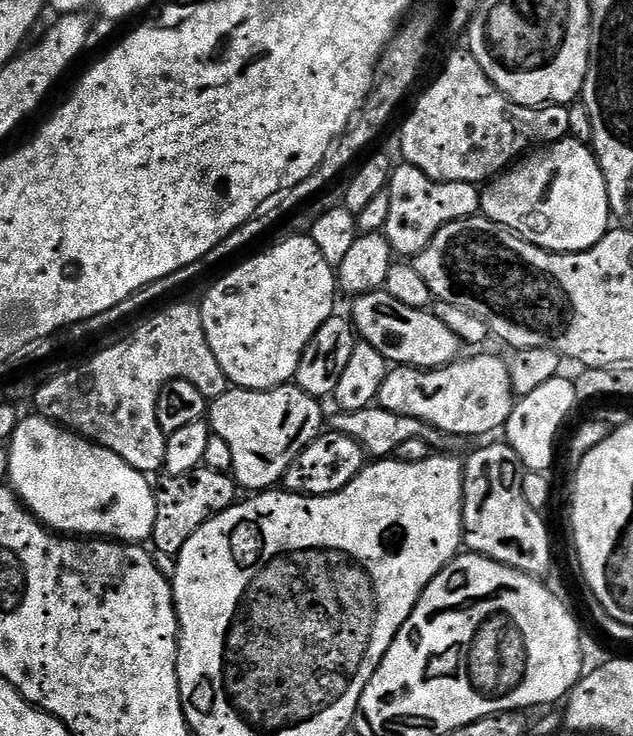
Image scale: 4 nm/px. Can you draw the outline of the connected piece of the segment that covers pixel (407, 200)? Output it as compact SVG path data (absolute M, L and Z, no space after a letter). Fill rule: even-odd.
M400 162L392 169L387 194L390 214L386 217L383 235L390 242L393 253L400 258L415 258L450 222L465 220L480 212L481 189L466 182L446 182L430 178L418 166Z

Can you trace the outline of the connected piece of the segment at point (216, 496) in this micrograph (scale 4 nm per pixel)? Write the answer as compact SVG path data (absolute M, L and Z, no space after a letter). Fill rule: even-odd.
M203 466L181 476L165 475L163 479L164 481L157 483L154 488L156 521L150 544L161 557L164 555L175 558L179 556L182 546L186 546L186 542L207 520L213 520L237 503L238 485L228 472L219 472Z

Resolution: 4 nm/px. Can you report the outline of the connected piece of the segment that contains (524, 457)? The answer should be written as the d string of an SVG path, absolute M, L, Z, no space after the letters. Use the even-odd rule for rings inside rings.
M563 375L555 376L550 382L542 382L538 390L519 397L506 425L506 443L518 454L529 472L547 473L556 456L556 435L568 420L572 407L578 404L576 385Z

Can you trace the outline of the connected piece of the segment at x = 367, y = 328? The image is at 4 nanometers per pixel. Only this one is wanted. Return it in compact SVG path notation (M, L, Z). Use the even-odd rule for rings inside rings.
M383 290L357 296L351 303L350 319L359 339L374 346L393 365L441 368L461 355L460 339L450 334L450 330L446 330L446 326L442 326L442 322L438 322L438 318L430 310L405 306L398 302L398 298Z

